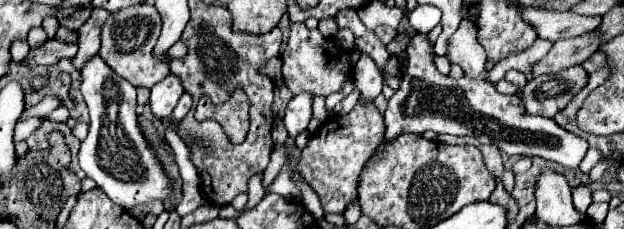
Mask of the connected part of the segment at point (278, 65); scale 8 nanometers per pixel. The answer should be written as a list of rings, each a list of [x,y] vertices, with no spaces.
[[[279,57],[270,59],[264,66],[260,68],[260,73],[267,75],[272,81],[281,77],[282,62]]]

